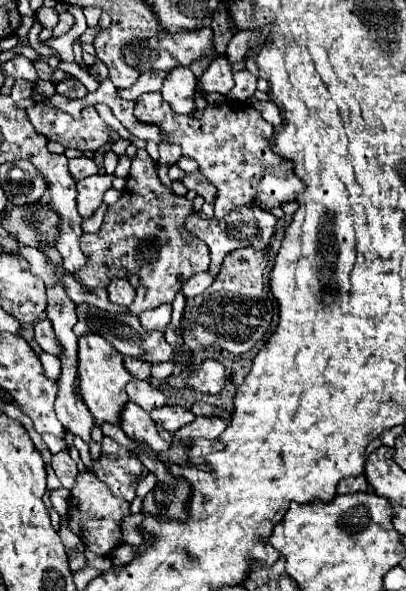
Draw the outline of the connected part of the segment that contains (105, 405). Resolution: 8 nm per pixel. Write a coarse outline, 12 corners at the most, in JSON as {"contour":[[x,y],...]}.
{"contour":[[97,333],[79,337],[79,393],[95,423],[119,423],[133,379]]}

